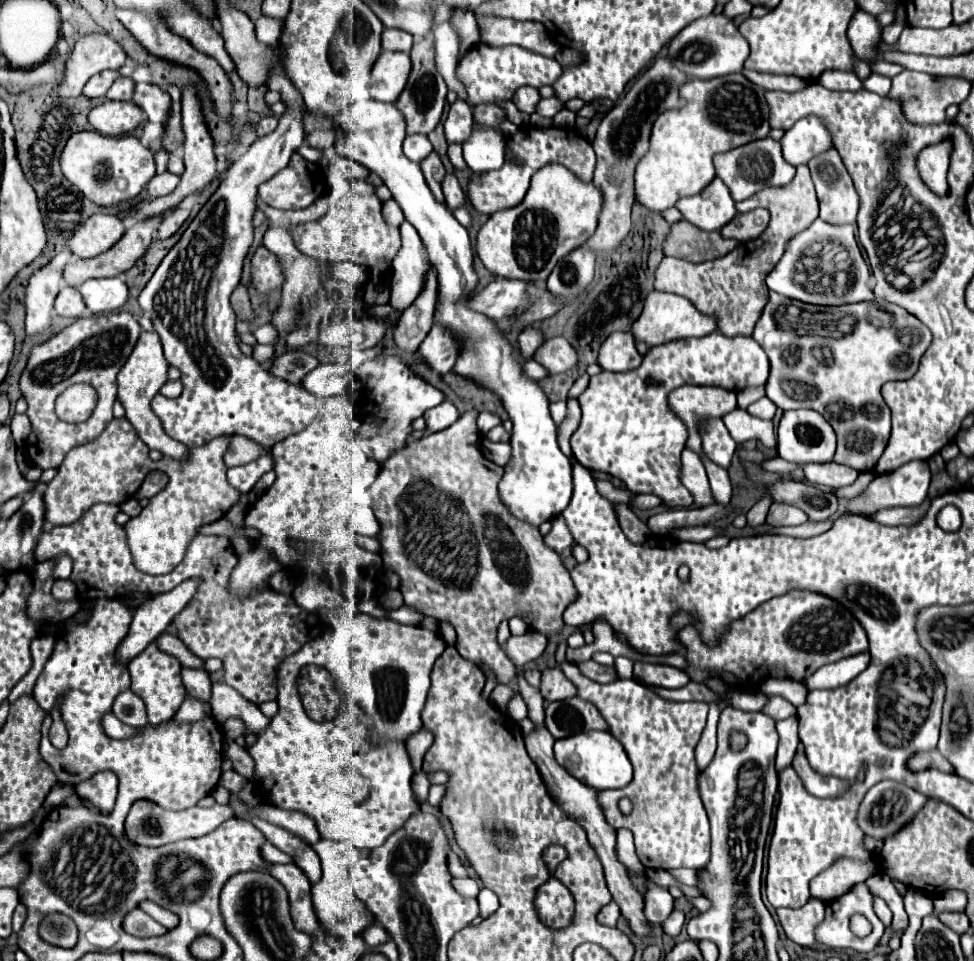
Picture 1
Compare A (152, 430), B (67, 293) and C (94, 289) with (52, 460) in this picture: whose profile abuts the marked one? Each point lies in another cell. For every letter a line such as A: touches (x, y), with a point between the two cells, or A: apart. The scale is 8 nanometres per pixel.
A: touches (124, 363)
B: touches (80, 315)
C: touches (103, 314)

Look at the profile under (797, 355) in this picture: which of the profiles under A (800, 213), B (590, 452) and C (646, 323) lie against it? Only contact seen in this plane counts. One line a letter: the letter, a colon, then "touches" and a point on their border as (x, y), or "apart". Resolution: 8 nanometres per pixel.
A: touches (761, 313)
B: touches (766, 354)
C: apart

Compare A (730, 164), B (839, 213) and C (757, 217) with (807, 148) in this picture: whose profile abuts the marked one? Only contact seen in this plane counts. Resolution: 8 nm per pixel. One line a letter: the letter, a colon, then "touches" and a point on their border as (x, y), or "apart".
A: touches (783, 156)
B: touches (819, 154)
C: apart

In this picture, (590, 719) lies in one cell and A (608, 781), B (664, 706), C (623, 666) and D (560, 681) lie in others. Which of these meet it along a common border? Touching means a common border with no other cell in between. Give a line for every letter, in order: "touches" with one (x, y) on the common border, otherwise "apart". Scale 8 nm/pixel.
A: touches (581, 731)
B: touches (595, 707)
C: apart
D: touches (560, 700)

